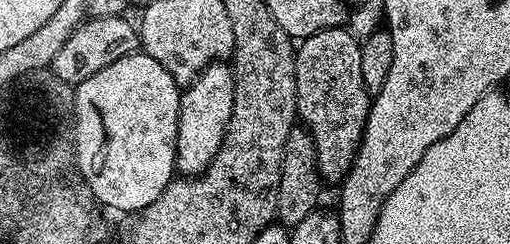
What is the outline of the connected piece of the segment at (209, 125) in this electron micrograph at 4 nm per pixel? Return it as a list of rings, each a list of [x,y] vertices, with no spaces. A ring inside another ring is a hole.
[[[225,61],[205,66],[196,80],[181,91],[178,131],[176,132],[177,173],[182,176],[202,174],[212,164],[212,156],[220,152],[220,144],[226,135],[228,120],[232,120],[234,103],[234,72]]]

